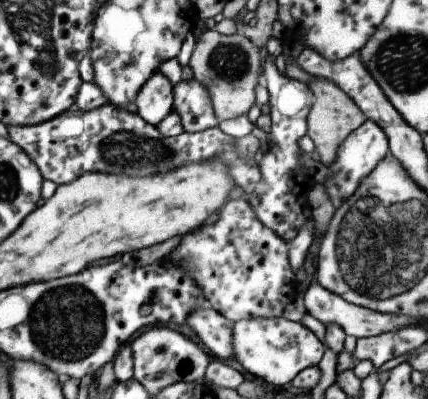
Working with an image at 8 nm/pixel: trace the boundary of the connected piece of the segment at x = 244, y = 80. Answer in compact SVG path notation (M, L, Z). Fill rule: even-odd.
M199 19L196 22L195 28L197 30L195 32L198 32L198 36L196 37L195 48L185 54L185 62L191 67L194 77L201 84L204 84L204 87L208 88L208 94L211 95L212 107L219 122L247 115L251 106L260 106L255 100L254 90L259 80L263 79L263 77L258 77L259 64L261 64L261 60L259 59L260 50L251 40L244 35L239 35L238 32L234 35L223 35L215 29L205 28L205 26L205 19Z

